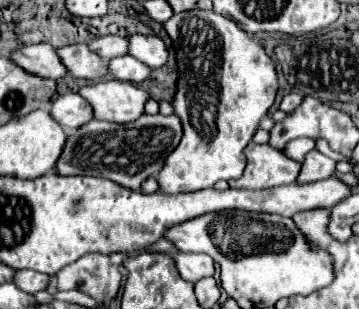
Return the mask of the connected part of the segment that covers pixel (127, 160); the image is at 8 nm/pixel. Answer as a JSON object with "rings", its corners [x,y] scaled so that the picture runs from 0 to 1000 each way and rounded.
{"rings":[[[390,372],[373,398],[323,405],[256,385],[245,405],[201,424],[178,469],[178,495],[167,521],[156,521],[156,566],[262,566],[306,579],[340,605],[390,618],[390,599],[418,573],[435,566],[451,540],[462,508],[490,482],[507,443],[507,405],[490,372]]]}

